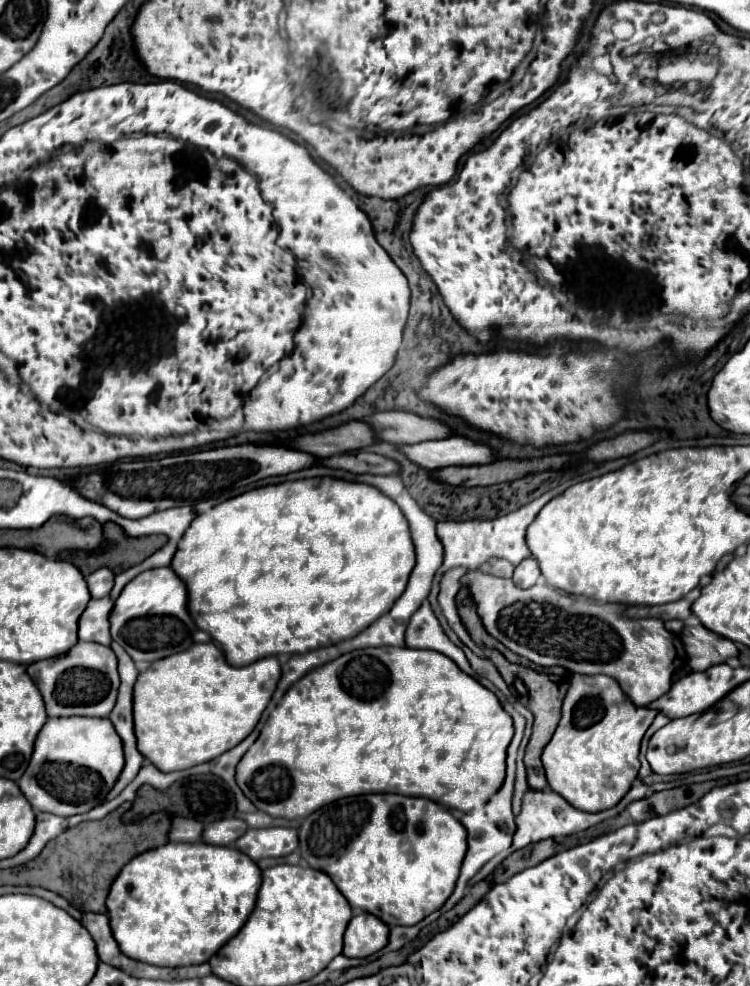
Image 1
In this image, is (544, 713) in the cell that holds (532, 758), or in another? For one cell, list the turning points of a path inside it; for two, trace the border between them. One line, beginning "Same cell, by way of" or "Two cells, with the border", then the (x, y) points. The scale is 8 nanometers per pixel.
Same cell, by way of (541, 736)

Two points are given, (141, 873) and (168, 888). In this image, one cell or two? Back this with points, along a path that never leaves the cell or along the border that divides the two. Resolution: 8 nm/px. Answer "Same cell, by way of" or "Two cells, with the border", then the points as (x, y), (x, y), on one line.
Same cell, by way of (159, 868)

